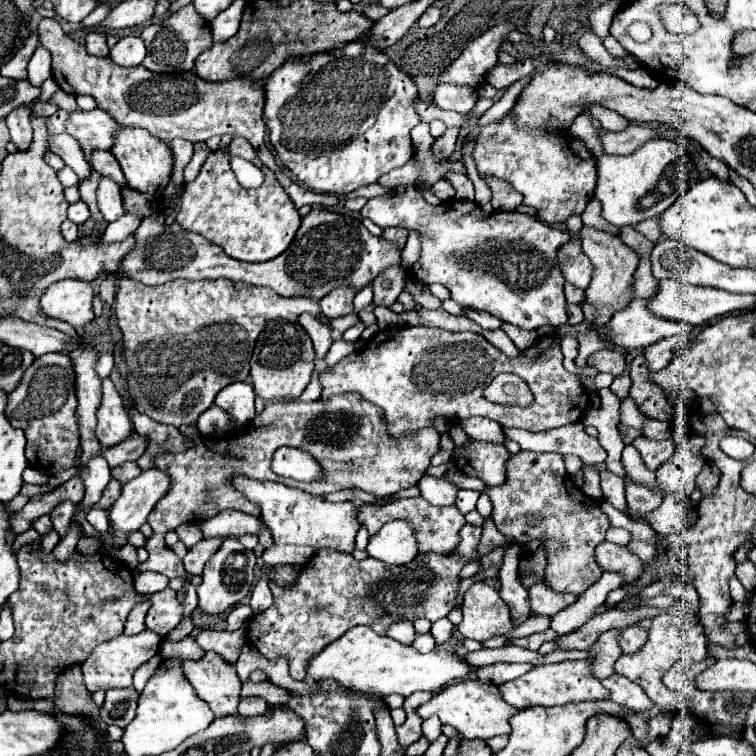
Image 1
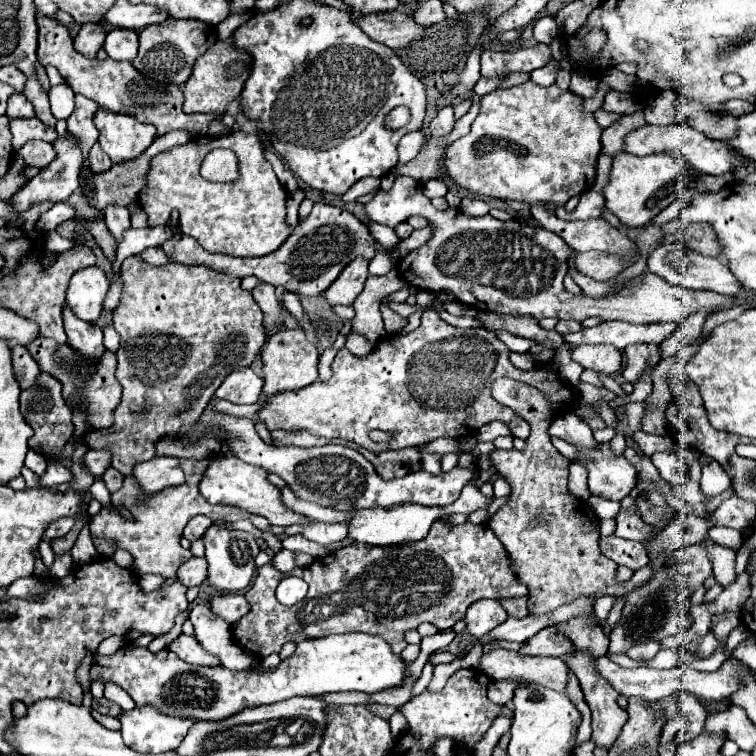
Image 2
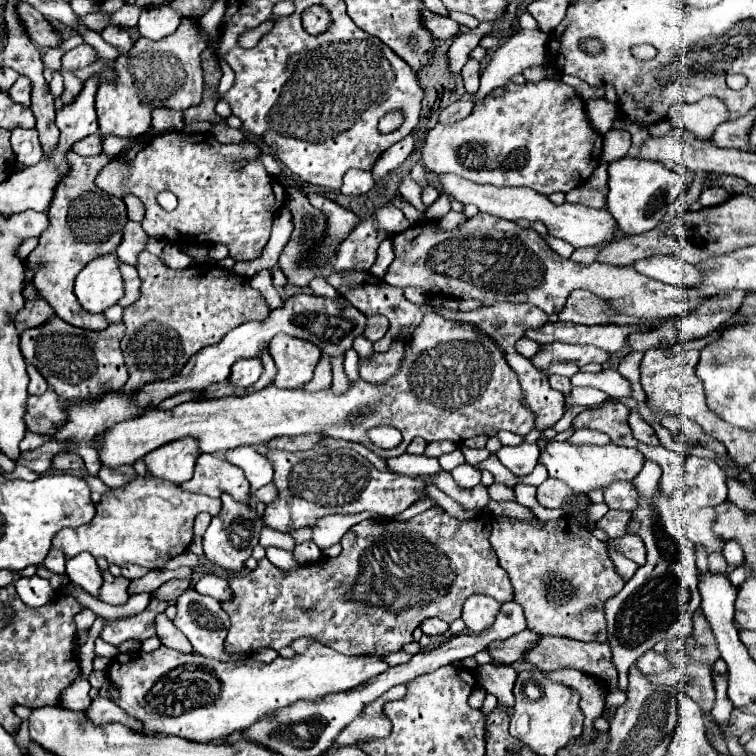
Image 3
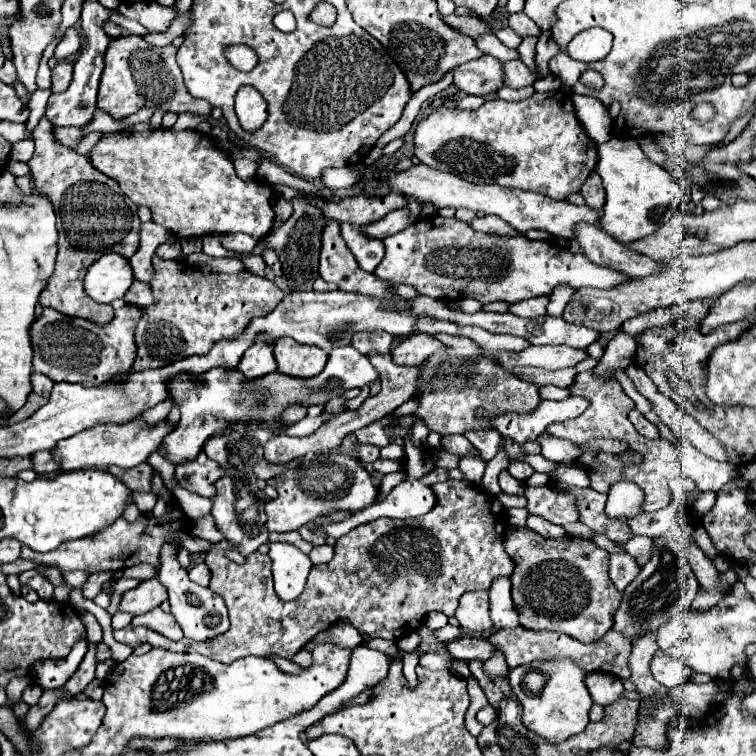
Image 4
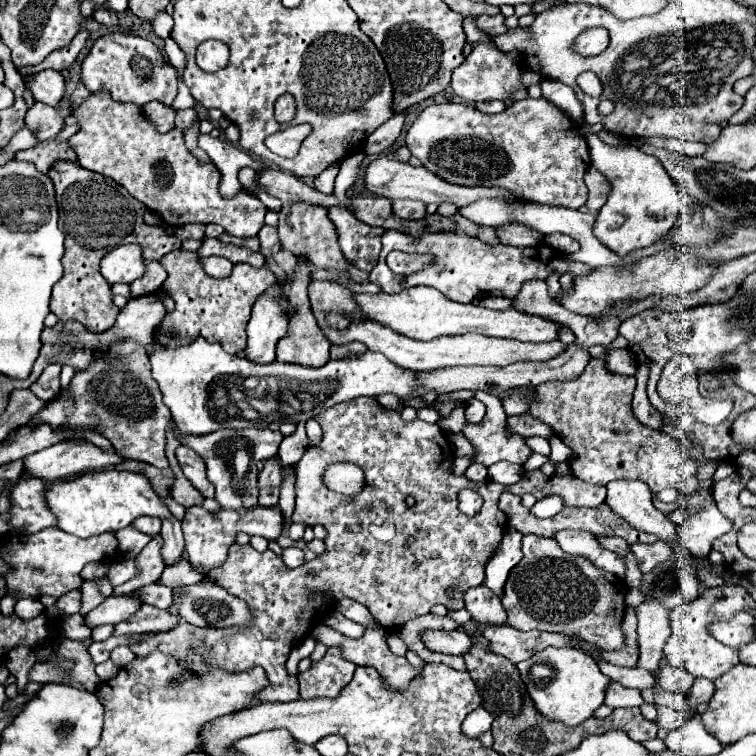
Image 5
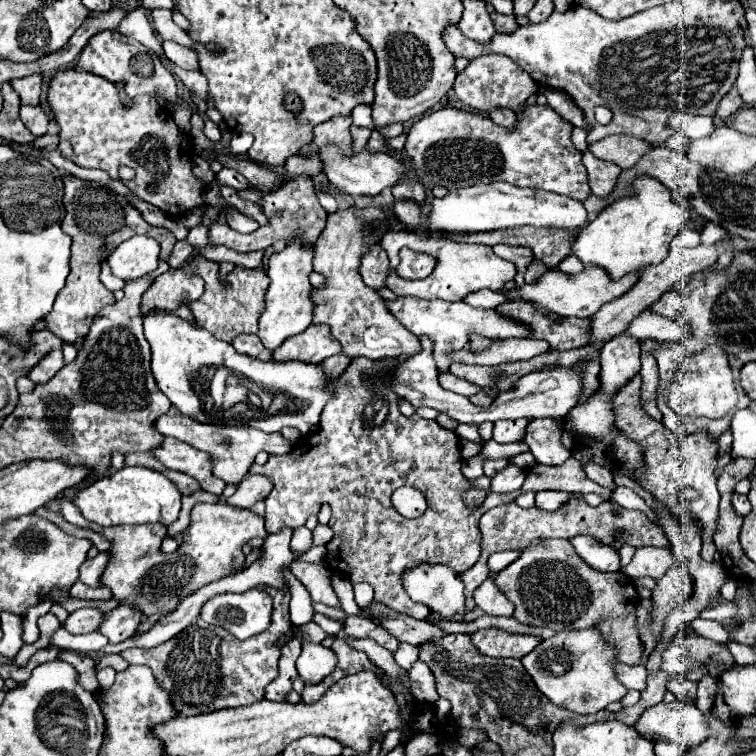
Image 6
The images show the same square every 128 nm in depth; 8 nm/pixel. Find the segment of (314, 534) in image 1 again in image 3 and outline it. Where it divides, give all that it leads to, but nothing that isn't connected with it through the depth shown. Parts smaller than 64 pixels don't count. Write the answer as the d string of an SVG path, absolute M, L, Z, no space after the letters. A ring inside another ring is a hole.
M200 454L194 466L194 478L180 484L188 492L206 494L212 498L220 498L222 492L230 494L234 500L240 500L242 504L252 504L250 494L252 488L244 476L244 472L238 466L228 464L222 458L216 458L214 454Z

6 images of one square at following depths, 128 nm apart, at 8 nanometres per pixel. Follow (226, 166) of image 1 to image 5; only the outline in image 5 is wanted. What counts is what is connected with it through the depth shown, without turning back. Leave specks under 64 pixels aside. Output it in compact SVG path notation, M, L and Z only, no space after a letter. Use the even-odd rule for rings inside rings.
M96 92L90 94L84 102L74 108L74 118L80 126L80 132L70 138L74 152L78 154L78 164L86 170L104 174L124 186L138 202L146 208L156 212L166 224L170 226L184 226L184 224L220 224L232 236L256 236L258 230L264 226L266 206L246 190L238 190L234 198L224 198L220 194L220 170L214 162L200 162L184 144L182 130L170 130L168 134L160 134L154 126L146 120L142 106L136 104L122 104L114 102L108 94Z

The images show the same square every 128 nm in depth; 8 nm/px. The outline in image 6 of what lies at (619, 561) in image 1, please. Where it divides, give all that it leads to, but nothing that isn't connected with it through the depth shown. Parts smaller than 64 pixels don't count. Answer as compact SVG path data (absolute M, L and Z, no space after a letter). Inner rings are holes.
M638 548L632 562L622 568L628 578L650 576L658 580L674 564L672 548Z

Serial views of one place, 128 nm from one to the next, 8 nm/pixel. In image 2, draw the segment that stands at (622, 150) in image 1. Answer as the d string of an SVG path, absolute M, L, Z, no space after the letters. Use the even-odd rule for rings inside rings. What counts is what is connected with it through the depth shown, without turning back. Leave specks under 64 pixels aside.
M670 124L670 126L642 126L632 130L626 138L624 138L624 152L634 154L634 156L648 156L654 152L674 152L680 150L686 158L686 162L696 168L702 174L714 174L714 176L722 176L726 174L734 162L738 162L738 156L732 148L728 148L724 142L716 142L710 140L708 136L704 136L702 132L696 132L688 126L682 124Z

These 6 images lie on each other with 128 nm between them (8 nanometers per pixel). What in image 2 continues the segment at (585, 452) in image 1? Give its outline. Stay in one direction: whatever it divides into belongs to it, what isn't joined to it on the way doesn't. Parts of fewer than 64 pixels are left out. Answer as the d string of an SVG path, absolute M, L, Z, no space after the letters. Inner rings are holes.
M568 412L564 416L556 416L552 426L548 428L550 438L560 438L566 440L568 444L574 444L584 450L598 448L598 442L592 436L592 430L584 420L580 420L574 412ZM490 422L486 426L482 426L478 432L476 432L476 440L478 442L492 442L494 438L498 436L512 436L510 428L504 424L504 422Z

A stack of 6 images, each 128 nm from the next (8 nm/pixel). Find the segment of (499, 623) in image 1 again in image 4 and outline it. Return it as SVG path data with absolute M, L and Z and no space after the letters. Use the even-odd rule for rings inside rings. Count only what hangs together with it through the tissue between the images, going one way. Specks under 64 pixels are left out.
M486 590L466 592L460 598L456 620L468 632L488 632L492 628L492 620L488 614L488 592Z

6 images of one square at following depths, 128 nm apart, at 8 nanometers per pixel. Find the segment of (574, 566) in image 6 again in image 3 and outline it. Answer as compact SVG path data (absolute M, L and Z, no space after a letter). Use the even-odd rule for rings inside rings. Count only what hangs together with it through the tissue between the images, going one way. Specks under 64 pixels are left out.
M498 516L492 520L490 544L512 580L516 602L524 608L532 632L580 642L606 642L604 602L626 584L614 570L606 542L594 538L572 516L548 522Z

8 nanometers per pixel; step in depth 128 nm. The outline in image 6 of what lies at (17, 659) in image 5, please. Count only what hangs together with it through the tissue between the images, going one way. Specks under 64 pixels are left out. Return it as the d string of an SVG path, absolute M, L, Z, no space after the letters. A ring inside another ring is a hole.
M42 600L40 604L34 604L32 608L28 608L26 616L22 618L22 642L24 644L34 644L40 638L40 630L36 626L36 622L40 616L48 614L50 608L52 608L50 600Z

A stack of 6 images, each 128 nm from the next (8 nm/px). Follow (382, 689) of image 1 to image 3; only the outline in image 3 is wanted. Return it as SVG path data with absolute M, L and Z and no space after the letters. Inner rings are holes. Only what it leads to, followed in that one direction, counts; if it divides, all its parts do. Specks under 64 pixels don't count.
M312 642L302 654L296 654L288 660L276 658L270 664L256 662L252 658L248 658L246 662L216 662L216 660L208 660L206 656L200 656L198 652L180 654L166 646L160 646L158 650L150 654L146 652L118 654L112 658L106 672L120 690L120 698L116 700L116 704L124 708L130 716L138 718L146 730L164 732L172 736L194 736L194 742L208 742L214 738L236 736L238 732L252 726L258 718L266 716L268 712L290 706L298 702L300 698L312 700L312 698L322 698L330 692L346 692L386 670L388 670L388 664L378 656L372 656L372 654L346 656L332 650L330 646Z

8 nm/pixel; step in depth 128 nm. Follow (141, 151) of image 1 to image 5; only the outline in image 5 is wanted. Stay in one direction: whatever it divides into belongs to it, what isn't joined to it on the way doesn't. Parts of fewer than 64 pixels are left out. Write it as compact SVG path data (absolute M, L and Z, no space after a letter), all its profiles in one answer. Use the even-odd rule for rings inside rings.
M110 32L98 38L82 64L82 82L90 92L104 90L116 102L132 102L138 106L152 100L172 104L178 94L176 74L174 66L166 66L166 60L154 42L122 32ZM194 122L188 130L186 130L186 146L188 146L188 150L194 154L194 156L198 156L198 158L202 158L202 160L208 160L208 156L198 148L198 136L200 136L200 122Z

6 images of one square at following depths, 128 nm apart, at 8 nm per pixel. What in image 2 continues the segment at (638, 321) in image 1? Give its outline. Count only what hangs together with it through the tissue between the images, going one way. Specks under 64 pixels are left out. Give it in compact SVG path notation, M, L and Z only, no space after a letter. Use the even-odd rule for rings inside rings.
M622 320L602 322L594 328L582 328L576 334L564 336L570 344L612 344L618 350L624 350L630 344L660 344L666 340L678 324L630 324Z

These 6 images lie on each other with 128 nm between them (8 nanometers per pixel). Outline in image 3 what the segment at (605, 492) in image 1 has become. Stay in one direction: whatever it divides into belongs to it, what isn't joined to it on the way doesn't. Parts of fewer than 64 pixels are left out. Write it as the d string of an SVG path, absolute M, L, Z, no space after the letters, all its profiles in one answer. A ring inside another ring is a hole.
M556 442L554 448L546 448L540 456L540 462L548 468L550 478L558 478L566 482L572 490L576 492L592 492L592 490L604 490L608 484L616 480L634 480L638 475L646 458L642 456L636 448L624 448L616 444L606 444L606 446L592 446L592 444L582 444L574 446L568 442Z

